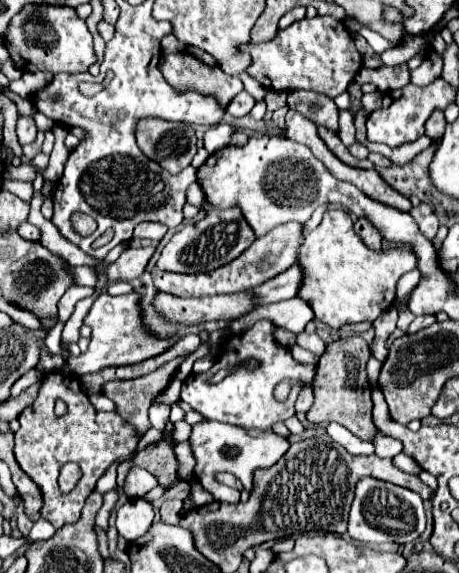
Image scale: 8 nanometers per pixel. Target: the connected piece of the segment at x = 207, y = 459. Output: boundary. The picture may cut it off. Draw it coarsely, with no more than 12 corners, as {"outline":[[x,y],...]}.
{"outline":[[201,421],[189,443],[195,479],[215,501],[239,491],[215,479],[233,473],[251,491],[253,471],[291,445],[273,431]]}

